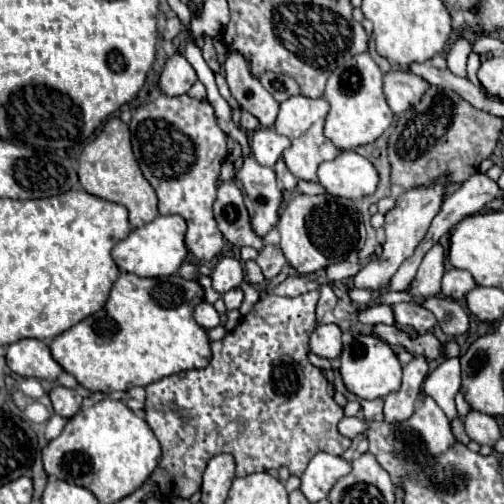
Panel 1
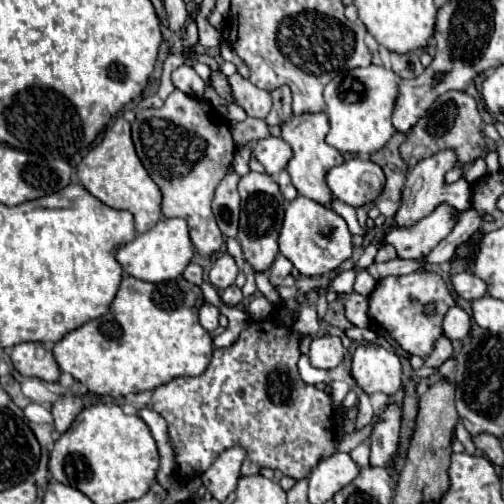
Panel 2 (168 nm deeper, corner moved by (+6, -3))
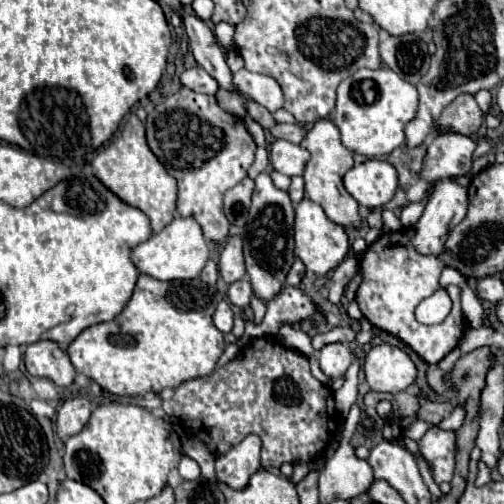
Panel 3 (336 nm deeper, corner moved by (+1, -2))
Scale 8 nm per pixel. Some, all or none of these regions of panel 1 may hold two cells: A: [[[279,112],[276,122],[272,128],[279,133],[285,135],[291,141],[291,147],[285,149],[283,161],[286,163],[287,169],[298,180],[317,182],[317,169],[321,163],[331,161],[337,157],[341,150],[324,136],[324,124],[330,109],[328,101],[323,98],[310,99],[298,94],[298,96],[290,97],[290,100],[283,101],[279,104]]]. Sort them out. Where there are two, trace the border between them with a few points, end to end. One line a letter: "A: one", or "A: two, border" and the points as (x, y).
A: one

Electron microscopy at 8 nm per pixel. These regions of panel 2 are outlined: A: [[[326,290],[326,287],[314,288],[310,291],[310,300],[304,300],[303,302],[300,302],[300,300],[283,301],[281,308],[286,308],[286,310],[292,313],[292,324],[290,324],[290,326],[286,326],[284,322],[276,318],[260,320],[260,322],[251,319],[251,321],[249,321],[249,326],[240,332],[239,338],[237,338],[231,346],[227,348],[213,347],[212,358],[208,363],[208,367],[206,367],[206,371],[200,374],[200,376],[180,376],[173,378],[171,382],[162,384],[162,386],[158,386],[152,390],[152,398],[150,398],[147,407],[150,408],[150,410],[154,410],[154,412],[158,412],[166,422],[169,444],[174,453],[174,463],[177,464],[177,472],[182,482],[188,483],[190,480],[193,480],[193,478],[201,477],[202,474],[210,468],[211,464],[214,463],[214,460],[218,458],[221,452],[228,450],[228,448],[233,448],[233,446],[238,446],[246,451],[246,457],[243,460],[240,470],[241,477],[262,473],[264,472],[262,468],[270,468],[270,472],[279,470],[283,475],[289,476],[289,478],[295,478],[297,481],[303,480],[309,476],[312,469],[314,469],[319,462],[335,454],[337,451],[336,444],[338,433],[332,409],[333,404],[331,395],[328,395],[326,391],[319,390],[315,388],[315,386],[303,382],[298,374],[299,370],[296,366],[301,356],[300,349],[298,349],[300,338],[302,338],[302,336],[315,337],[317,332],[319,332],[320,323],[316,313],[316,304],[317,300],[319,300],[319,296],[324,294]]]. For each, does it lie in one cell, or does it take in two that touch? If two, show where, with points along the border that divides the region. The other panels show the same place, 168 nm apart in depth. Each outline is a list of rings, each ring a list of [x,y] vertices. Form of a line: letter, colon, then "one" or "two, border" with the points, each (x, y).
A: one

